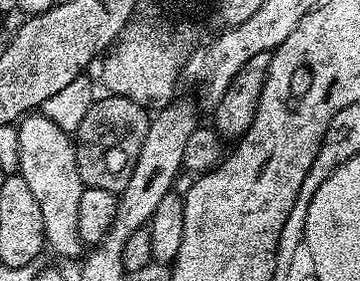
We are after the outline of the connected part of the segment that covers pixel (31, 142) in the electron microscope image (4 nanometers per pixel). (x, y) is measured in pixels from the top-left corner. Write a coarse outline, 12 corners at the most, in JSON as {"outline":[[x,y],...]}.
{"outline":[[41,114],[16,124],[18,175],[44,243],[79,257],[73,137]]}

